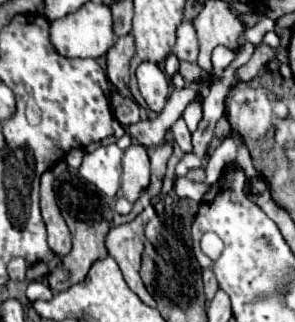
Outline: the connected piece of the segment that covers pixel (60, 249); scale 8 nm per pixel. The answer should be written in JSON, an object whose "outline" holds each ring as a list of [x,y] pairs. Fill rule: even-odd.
{"outline":[[[51,170],[41,176],[41,214],[49,234],[49,248],[57,256],[65,256],[71,250],[71,232],[57,208],[54,181],[55,176]]]}

